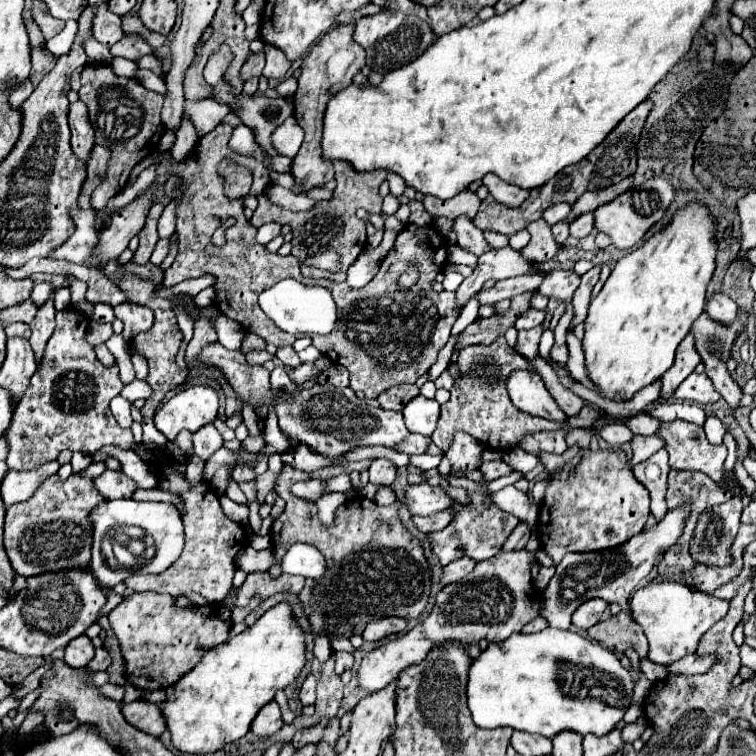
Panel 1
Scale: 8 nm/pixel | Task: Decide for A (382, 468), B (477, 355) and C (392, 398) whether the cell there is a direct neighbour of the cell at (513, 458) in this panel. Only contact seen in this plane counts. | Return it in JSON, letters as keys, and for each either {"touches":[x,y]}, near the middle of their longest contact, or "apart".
{"A":"apart","B":{"touches":[510,448]},"C":"apart"}

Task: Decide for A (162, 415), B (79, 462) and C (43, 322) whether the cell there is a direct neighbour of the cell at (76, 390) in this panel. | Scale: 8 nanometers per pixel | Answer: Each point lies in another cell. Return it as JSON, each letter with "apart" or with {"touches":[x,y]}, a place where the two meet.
{"A":"apart","B":{"touches":[81,451]},"C":{"touches":[49,338]}}

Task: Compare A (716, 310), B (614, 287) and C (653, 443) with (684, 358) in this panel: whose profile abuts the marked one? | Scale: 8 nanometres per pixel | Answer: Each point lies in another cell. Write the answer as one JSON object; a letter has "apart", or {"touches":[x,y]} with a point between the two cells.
{"A":"apart","B":{"touches":[674,355]},"C":"apart"}

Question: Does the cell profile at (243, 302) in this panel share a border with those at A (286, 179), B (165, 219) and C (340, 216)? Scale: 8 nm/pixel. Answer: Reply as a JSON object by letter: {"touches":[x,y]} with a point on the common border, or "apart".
{"A":{"touches":[269,175]},"B":{"touches":[175,213]},"C":{"touches":[296,258]}}

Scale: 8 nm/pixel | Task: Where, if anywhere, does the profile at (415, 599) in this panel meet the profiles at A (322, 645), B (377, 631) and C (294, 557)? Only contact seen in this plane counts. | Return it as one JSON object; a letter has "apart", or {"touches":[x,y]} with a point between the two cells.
{"A":{"touches":[323,634]},"B":{"touches":[381,618]},"C":{"touches":[311,545]}}

